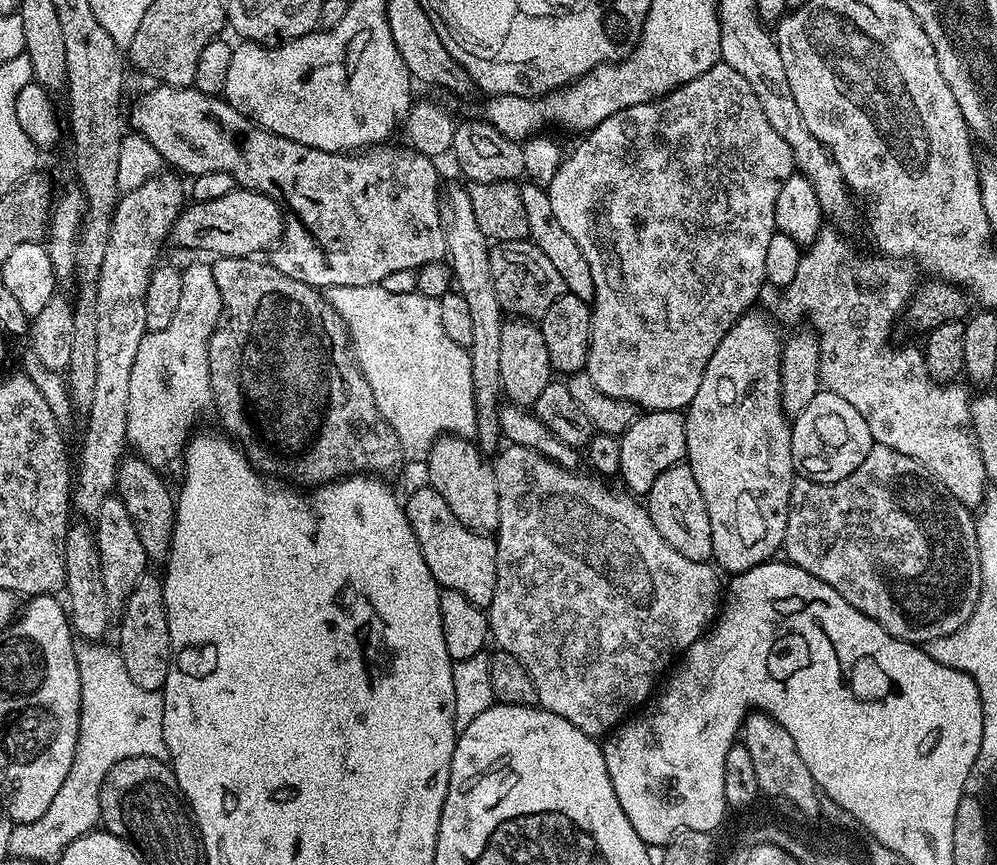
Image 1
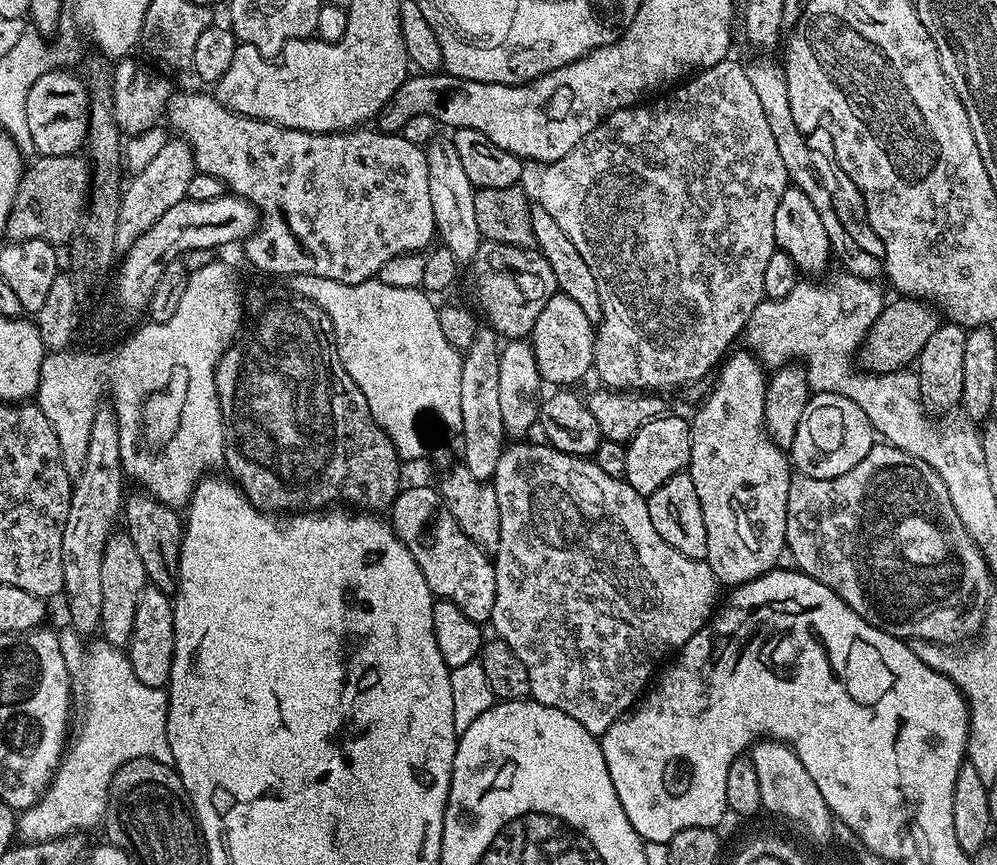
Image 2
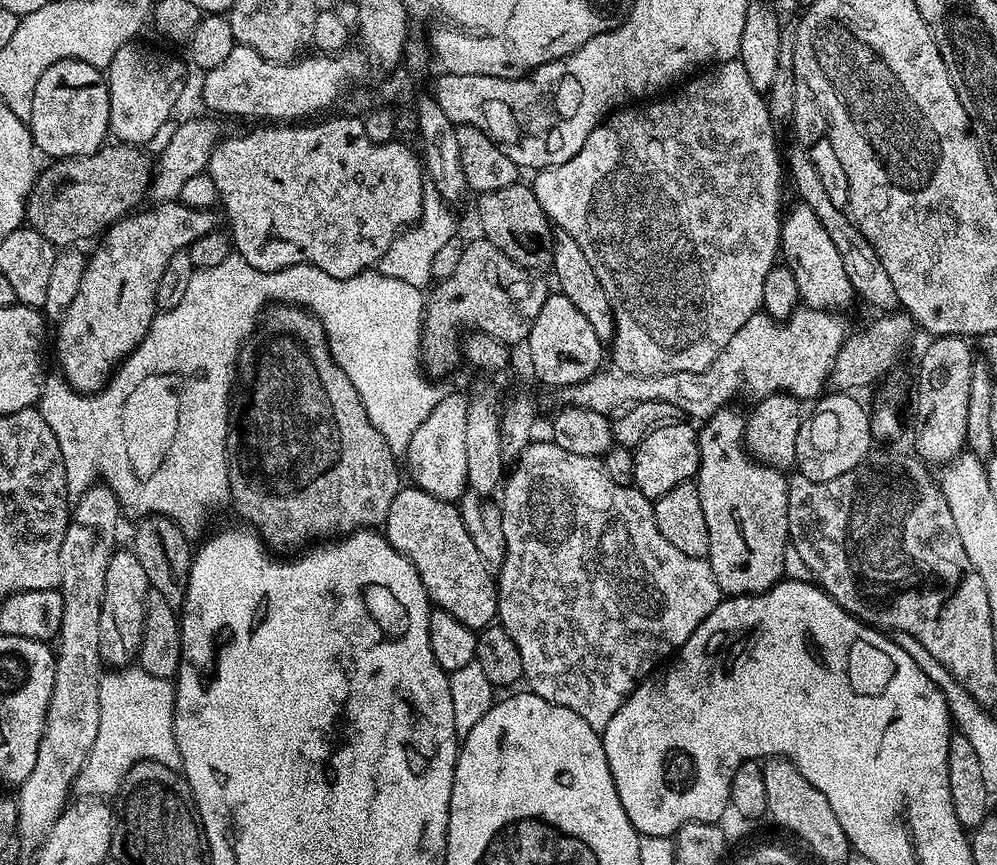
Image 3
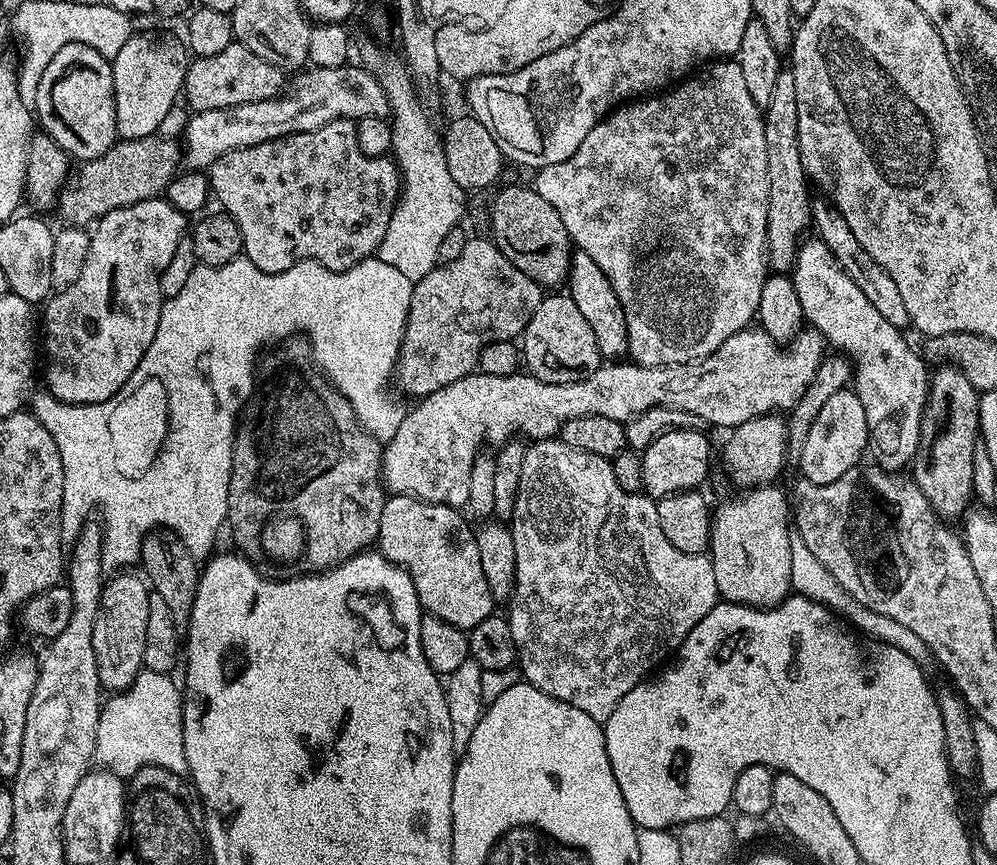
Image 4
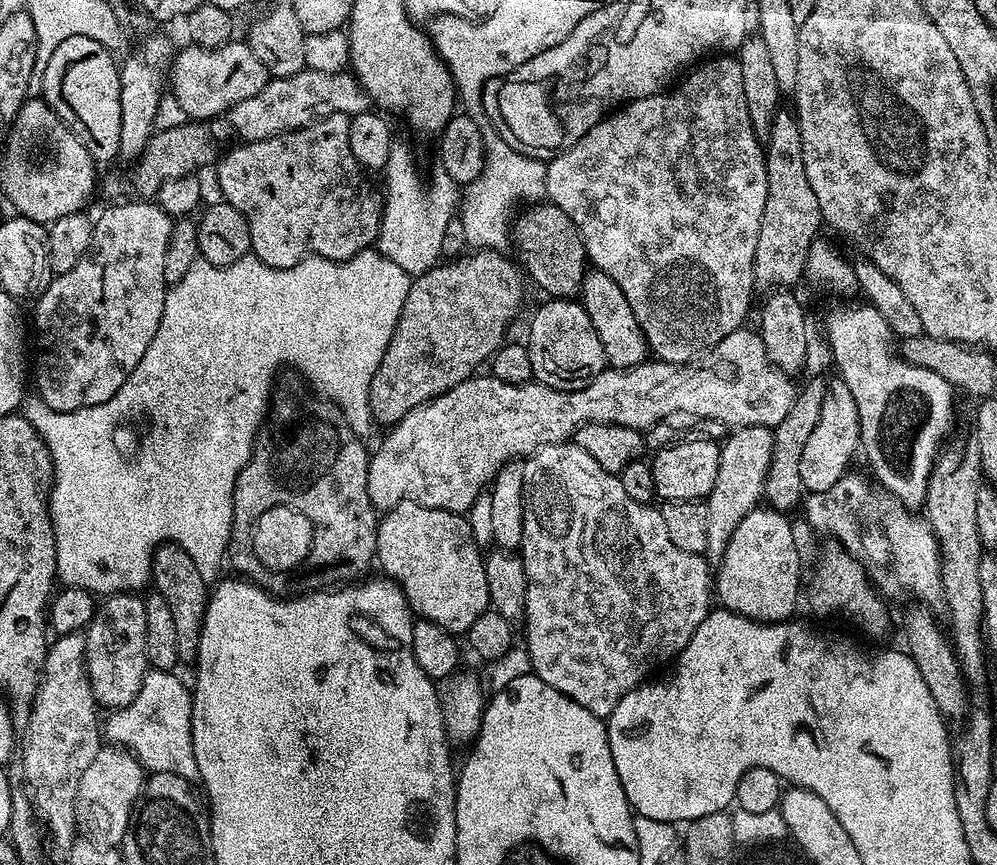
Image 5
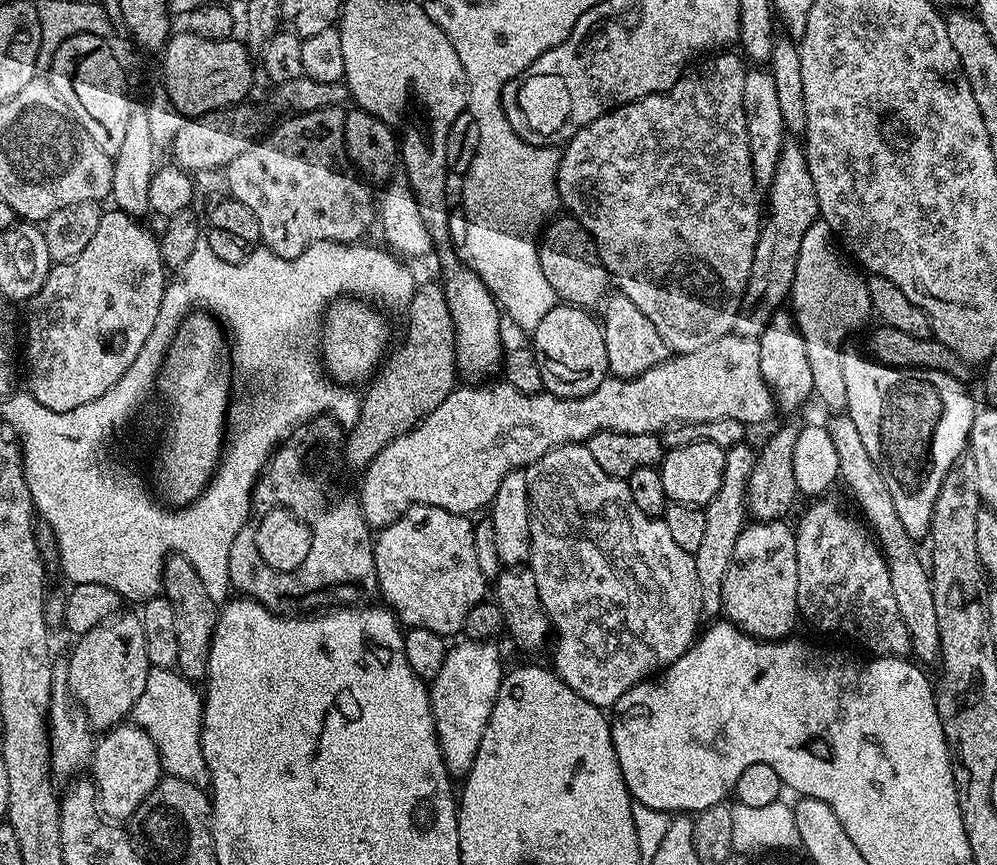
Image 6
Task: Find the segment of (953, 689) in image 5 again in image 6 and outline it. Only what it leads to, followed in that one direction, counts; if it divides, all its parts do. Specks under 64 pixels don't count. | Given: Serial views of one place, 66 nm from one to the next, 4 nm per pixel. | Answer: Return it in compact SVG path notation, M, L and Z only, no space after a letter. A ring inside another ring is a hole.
M841 418L827 421L826 427L834 442L834 450L838 450L839 479L842 484L844 480L845 486L852 491L852 496L860 507L859 515L866 521L871 535L888 562L890 586L894 586L894 602L898 602L898 614L902 614L902 622L906 622L906 630L910 634L911 655L921 665L935 665L940 659L938 614L934 610L934 590L929 569L916 553L917 541L910 534L906 534L906 526L902 526L898 509L894 507L894 498L890 498L890 490L886 490L886 481L883 480L878 466L874 466L870 454L866 454L866 445L858 435L858 426L854 426L852 420Z

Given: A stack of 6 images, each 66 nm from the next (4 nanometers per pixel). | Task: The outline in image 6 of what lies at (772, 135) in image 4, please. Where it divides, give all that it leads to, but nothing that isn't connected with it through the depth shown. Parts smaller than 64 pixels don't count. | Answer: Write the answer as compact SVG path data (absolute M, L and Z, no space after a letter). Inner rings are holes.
M785 139L775 166L774 178L769 181L770 204L761 225L758 242L754 246L754 262L750 262L750 278L740 299L740 309L732 332L742 338L759 340L770 318L785 307L792 295L794 270L798 266L798 249L806 230L819 219L820 207L803 145L795 139Z

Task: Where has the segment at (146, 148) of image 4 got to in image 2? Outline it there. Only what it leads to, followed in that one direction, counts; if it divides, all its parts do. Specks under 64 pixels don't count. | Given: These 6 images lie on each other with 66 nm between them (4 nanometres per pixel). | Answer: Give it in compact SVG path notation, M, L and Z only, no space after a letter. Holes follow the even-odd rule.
M83 155L71 156L41 156L35 157L36 161L25 167L24 175L18 182L18 190L14 194L14 206L10 206L8 219L7 239L15 242L18 240L45 240L53 246L67 245L76 235L80 222L84 218L88 202L88 186L92 183L92 170Z

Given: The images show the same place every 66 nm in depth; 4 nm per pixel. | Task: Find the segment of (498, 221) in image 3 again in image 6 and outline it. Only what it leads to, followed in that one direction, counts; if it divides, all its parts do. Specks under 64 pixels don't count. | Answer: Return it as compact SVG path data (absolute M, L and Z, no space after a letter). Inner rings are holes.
M557 215L543 229L538 240L538 262L542 266L542 274L546 274L546 282L554 286L561 301L592 310L595 309L595 304L596 307L603 305L609 295L610 277L604 263L596 254L596 244L589 232L580 227L571 215Z

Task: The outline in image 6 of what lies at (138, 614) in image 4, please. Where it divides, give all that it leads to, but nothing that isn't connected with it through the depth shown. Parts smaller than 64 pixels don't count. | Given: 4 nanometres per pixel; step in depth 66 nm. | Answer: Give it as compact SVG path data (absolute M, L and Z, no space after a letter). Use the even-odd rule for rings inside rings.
M124 610L111 620L94 626L94 630L79 637L75 643L72 657L66 661L68 690L93 729L111 730L131 713L138 698L142 698L142 690L146 690L148 685L150 665L142 622L135 611Z

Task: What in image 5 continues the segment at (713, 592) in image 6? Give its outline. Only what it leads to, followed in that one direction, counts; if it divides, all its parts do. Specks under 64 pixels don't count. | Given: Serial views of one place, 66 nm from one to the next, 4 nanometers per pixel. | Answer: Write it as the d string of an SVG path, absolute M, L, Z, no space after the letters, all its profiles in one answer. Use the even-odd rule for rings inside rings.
M750 426L738 428L727 433L726 439L720 444L720 457L718 458L718 475L714 477L714 490L706 498L706 550L703 555L709 561L718 562L726 554L726 546L730 542L730 534L761 503L766 474L770 470L772 457L772 429L763 426Z

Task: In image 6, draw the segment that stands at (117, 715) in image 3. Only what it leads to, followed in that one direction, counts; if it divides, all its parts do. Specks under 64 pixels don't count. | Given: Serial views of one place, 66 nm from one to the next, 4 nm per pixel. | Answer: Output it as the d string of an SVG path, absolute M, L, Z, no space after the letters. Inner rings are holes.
M149 671L148 685L142 690L142 698L132 708L130 720L135 727L143 730L152 741L160 758L160 767L173 780L185 780L201 786L209 783L208 767L202 754L200 735L204 717L204 701L195 687L160 688L161 673Z

